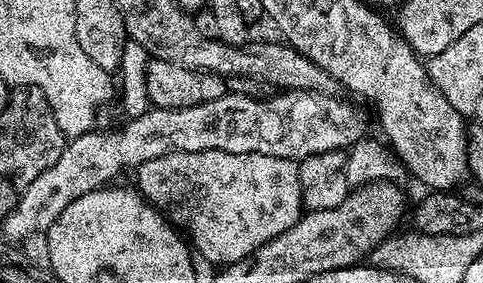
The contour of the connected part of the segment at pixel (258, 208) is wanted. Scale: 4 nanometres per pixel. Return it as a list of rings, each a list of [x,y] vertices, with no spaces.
[[[223,150],[168,152],[135,169],[136,191],[140,192],[158,212],[164,214],[184,235],[192,251],[213,266],[224,266],[247,258],[271,238],[283,234],[303,215],[298,161],[275,158],[267,154],[227,154]]]

